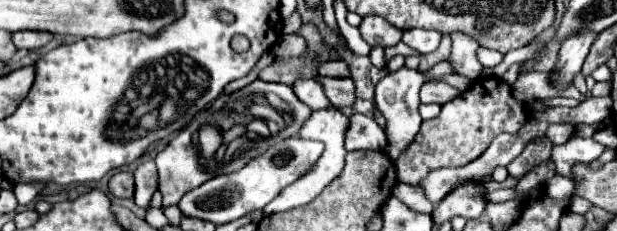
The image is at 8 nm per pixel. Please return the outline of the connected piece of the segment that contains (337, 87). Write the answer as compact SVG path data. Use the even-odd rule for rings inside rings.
M318 77L324 85L326 97L332 101L334 107L352 107L354 105L354 81L352 79L328 79L328 77Z

